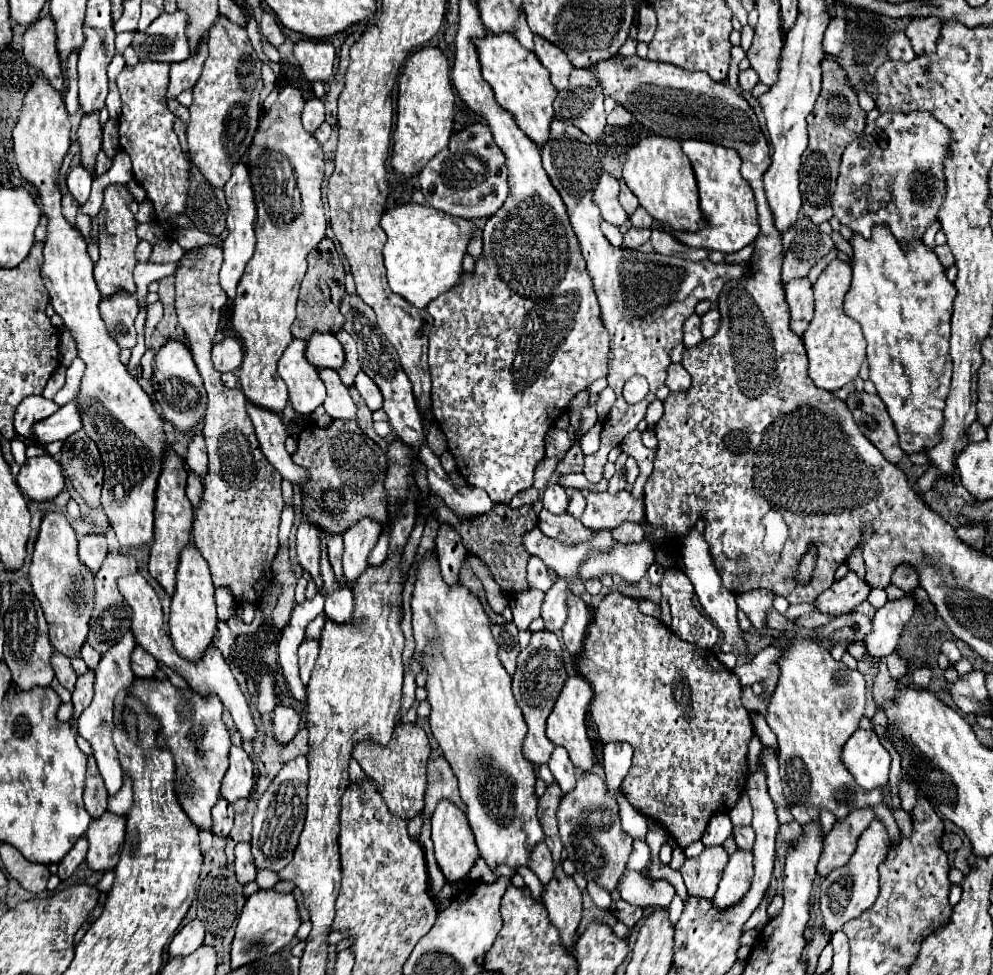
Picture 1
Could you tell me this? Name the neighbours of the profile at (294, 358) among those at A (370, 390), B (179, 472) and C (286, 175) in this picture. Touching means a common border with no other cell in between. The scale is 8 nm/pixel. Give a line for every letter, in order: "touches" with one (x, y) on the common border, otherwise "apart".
A: apart
B: apart
C: touches (278, 371)

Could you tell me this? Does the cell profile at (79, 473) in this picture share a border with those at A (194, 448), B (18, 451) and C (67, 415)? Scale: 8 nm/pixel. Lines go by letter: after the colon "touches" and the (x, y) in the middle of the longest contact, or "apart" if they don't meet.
A: apart
B: apart
C: touches (71, 434)

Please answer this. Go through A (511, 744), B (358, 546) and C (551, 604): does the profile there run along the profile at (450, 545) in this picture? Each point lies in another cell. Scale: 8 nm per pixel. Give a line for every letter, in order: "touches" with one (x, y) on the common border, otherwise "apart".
A: touches (441, 572)
B: apart
C: apart

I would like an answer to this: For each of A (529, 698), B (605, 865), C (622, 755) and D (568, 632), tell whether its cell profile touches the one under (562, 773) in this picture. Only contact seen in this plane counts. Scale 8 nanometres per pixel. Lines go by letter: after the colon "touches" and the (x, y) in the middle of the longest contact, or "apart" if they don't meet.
A: touches (551, 754)
B: touches (574, 787)
C: apart
D: apart

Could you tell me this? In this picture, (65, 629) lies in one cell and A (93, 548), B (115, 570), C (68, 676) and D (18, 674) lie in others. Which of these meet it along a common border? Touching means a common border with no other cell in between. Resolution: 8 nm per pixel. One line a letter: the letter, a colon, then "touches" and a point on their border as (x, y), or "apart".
A: touches (81, 560)
B: touches (92, 607)
C: touches (63, 653)
D: touches (42, 612)

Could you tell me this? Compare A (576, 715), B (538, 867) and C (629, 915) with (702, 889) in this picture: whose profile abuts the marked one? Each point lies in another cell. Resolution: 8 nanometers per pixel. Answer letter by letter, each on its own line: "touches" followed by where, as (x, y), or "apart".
A: apart
B: apart
C: apart

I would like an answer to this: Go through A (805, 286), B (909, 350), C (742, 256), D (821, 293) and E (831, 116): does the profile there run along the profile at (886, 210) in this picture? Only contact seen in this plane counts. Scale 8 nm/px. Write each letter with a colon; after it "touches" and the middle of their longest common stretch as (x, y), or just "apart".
A: apart
B: touches (890, 232)
C: apart
D: apart
E: touches (839, 166)

